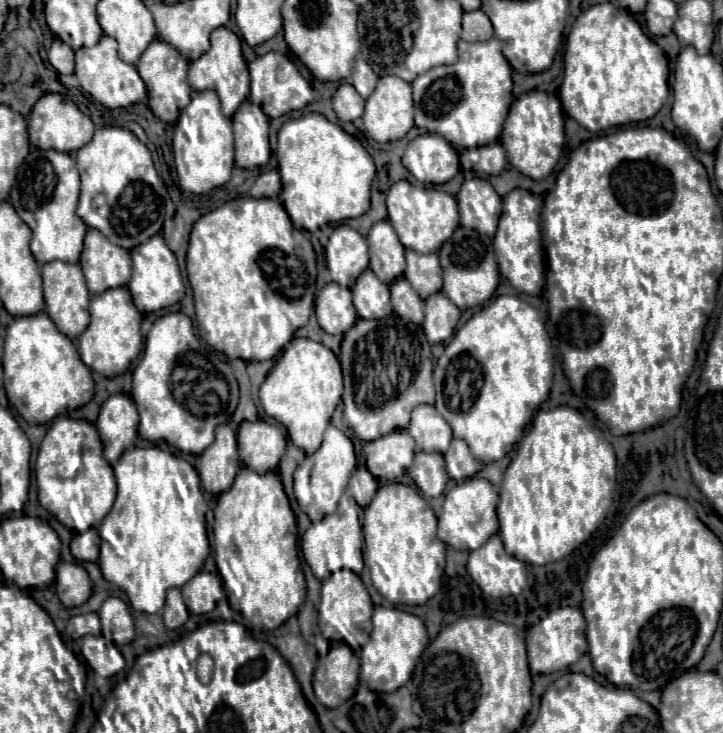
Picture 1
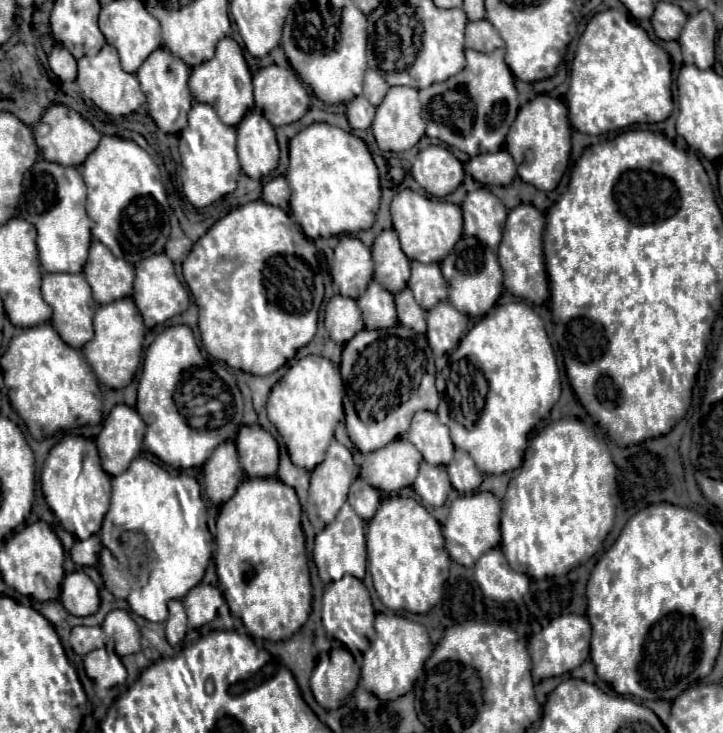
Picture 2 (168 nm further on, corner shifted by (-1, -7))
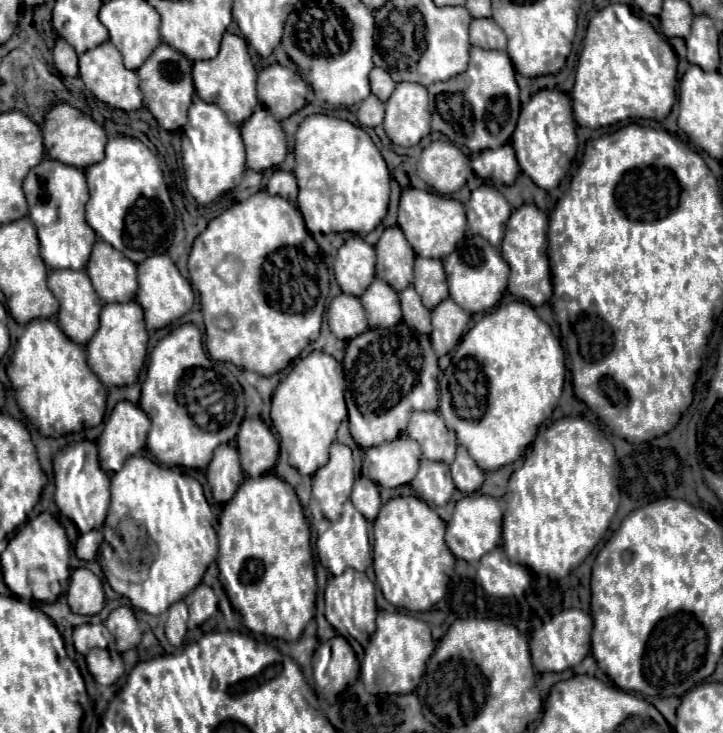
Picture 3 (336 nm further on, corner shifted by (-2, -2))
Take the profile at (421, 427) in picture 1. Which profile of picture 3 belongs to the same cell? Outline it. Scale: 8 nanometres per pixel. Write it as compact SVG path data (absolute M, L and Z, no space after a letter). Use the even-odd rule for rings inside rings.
M416 411L410 417L408 437L420 443L422 455L432 461L452 463L456 453L456 435L446 429L444 419L436 411Z

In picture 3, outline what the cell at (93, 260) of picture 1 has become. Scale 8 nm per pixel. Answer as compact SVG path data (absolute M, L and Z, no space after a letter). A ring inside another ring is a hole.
M96 241L86 273L92 277L92 285L104 303L132 301L136 295L136 263L128 261L106 241Z

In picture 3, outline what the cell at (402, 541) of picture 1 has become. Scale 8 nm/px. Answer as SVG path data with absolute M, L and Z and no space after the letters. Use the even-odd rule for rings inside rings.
M394 497L386 501L374 521L374 573L386 601L408 611L428 611L448 587L454 555L444 543L446 523L418 497Z

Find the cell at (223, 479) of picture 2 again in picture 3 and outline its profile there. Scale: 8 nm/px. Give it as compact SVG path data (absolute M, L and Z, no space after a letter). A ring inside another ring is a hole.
M224 443L214 449L214 457L206 469L206 479L218 503L232 499L232 493L236 493L238 485L244 481L238 453L232 443Z

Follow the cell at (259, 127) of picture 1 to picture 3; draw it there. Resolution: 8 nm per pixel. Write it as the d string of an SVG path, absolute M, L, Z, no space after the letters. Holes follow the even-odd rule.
M258 105L242 125L242 141L246 147L246 167L252 171L264 171L280 165L286 157L286 137L280 123Z

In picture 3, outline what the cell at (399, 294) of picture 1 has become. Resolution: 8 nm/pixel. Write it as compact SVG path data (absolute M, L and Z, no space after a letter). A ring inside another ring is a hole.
M410 285L400 293L400 303L402 303L402 315L404 315L404 323L412 329L416 329L418 333L430 333L432 325L430 325L430 311L422 305L420 295L416 293L416 289Z

